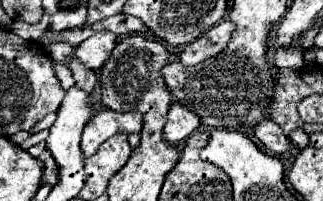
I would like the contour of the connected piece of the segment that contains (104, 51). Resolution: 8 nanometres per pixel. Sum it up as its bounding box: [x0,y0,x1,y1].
[76,30,116,70]

